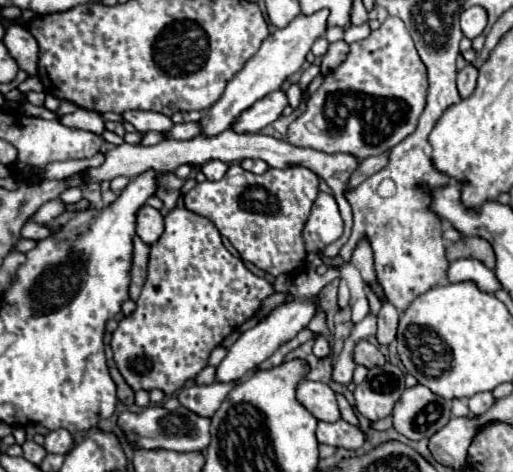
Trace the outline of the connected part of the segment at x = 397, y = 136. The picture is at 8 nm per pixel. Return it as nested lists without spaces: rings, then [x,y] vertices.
[[[388,17],[378,31],[370,33],[368,39],[352,43],[346,61],[324,77],[322,85],[308,99],[306,111],[300,113],[288,127],[288,143],[324,153],[348,153],[356,159],[382,155],[406,139],[410,133],[414,133],[418,117],[426,105],[426,89],[426,65],[422,65],[406,25],[398,17]]]

